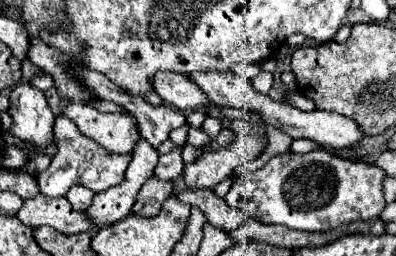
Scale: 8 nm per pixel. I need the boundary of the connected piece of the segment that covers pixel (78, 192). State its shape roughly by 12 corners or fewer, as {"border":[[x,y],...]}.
{"border":[[71,186],[65,198],[73,210],[85,212],[93,194],[89,188]]}

